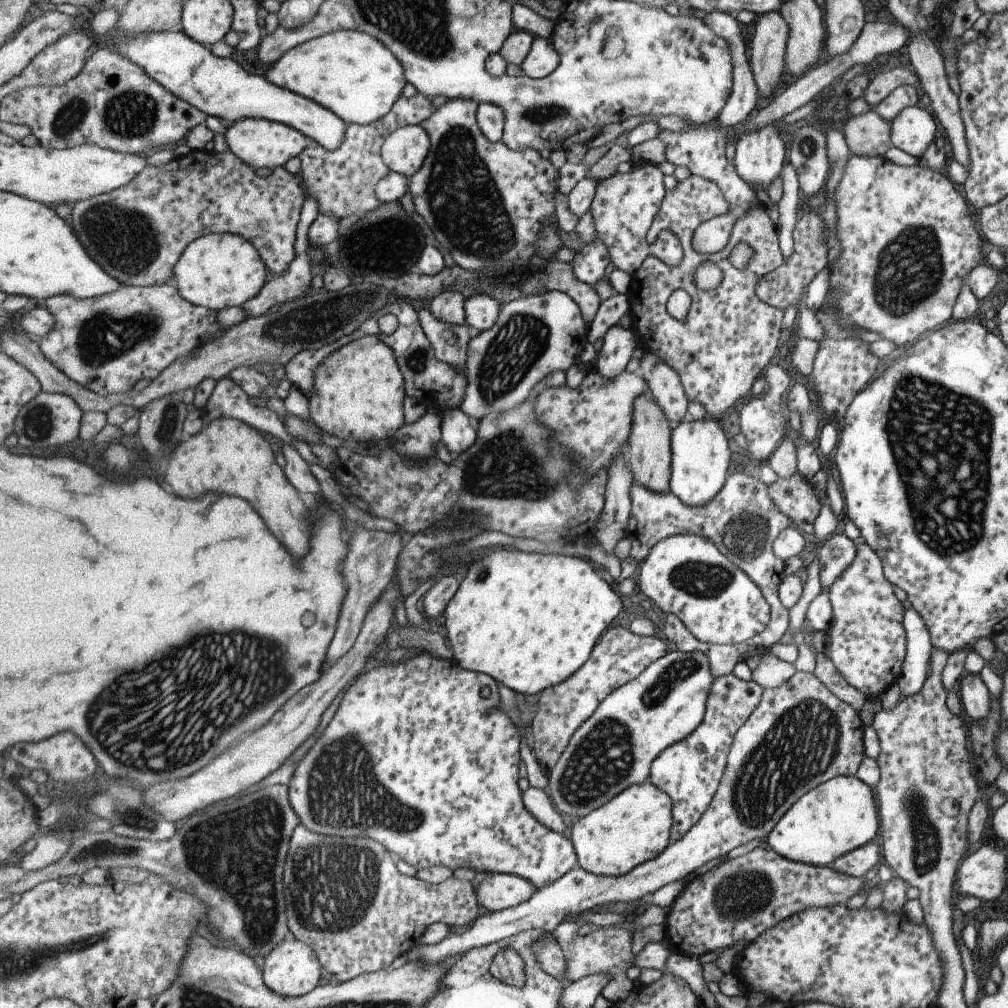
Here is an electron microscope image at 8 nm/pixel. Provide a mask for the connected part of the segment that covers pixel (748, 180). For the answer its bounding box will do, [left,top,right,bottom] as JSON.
[731,125,785,192]

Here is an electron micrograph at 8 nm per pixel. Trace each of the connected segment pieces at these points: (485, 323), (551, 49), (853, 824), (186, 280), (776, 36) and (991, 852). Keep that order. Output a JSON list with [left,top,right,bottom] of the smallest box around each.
[[466,293,502,333],[521,35,560,79],[763,775,878,867],[175,233,267,309],[748,11,789,100],[954,844,1007,901]]

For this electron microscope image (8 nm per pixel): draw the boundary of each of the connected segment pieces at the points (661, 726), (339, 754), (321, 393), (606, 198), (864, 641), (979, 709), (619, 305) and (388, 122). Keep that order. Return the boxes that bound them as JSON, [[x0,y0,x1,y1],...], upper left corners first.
[[547,650,715,817],[288,650,579,890],[308,335,407,444],[592,161,665,276],[824,539,906,699],[958,673,990,721],[588,293,631,344],[300,92,437,219]]

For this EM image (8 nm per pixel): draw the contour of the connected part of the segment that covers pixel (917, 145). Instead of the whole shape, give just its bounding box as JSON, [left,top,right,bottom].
[889,104,935,158]

